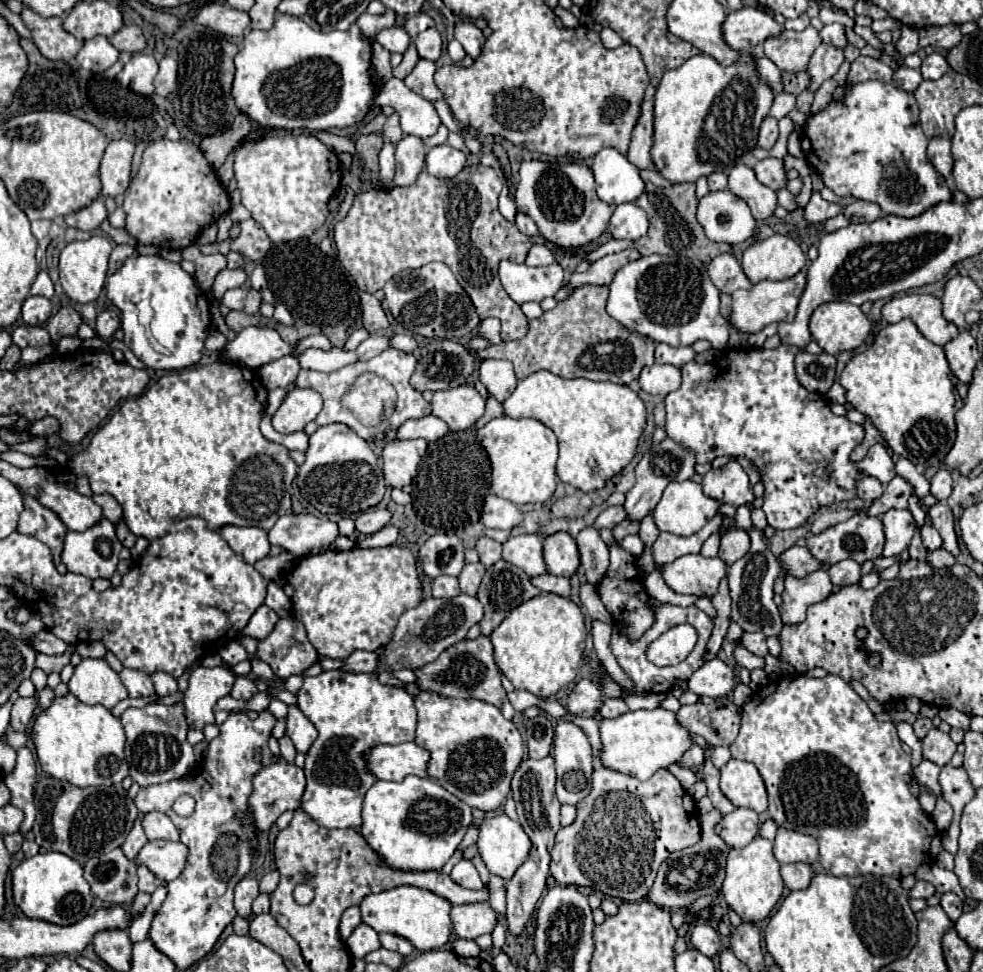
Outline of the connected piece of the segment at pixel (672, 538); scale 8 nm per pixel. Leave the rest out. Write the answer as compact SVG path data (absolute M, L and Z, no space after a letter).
M717 513L701 531L697 531L697 533L691 535L691 537L677 537L677 535L673 535L673 533L659 533L657 541L653 543L655 563L657 563L657 565L665 565L665 563L675 561L677 557L683 557L683 555L689 555L689 553L699 553L703 541L705 541L711 533L719 531L723 519L725 519L725 515L723 515L723 513Z

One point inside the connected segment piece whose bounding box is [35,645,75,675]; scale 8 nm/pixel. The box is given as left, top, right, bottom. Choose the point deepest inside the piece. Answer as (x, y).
(48, 664)

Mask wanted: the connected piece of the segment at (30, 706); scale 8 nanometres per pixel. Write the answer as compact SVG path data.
M19 697L11 709L11 727L15 731L25 731L33 717L35 707L37 707L37 697Z

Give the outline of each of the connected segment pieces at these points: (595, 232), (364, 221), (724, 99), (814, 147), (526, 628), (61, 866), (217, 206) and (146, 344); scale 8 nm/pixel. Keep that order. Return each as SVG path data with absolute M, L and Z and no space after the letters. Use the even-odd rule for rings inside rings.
M523 161L519 169L521 181L515 189L517 211L529 215L539 233L559 247L579 247L595 241L609 225L613 207L603 203L595 193L593 173L579 163L547 163Z
M471 165L463 169L453 179L439 179L423 171L413 185L393 187L393 189L369 189L355 195L353 207L347 217L337 221L333 227L333 241L337 247L337 255L341 265L351 273L357 287L365 293L375 293L381 289L393 275L403 269L417 269L431 261L441 261L451 267L457 275L459 285L469 293L473 305L479 311L481 319L499 317L501 319L501 337L503 341L521 339L527 335L527 317L521 307L505 293L499 281L499 263L509 259L513 263L523 263L527 251L531 247L531 239L523 235L515 223L507 221L497 209L497 197L501 193L503 181L499 173L491 167Z
M705 53L687 59L681 67L663 75L655 93L655 129L651 145L651 161L655 169L671 183L695 183L699 177L707 177L715 171L729 173L729 169L741 163L743 155L753 151L757 145L759 125L769 115L771 103L773 91L759 83L755 65L749 55L743 55L731 67L719 65Z
M863 81L847 85L845 99L811 115L803 129L801 147L809 165L823 177L825 187L839 197L855 197L879 203L885 215L921 215L927 207L951 199L951 189L927 159L929 139L921 131L917 101L911 93L885 81Z
M541 593L521 603L491 633L491 643L497 651L497 667L515 689L529 691L539 699L557 695L563 687L573 683L583 657L583 641L585 625L581 609L571 599L553 593Z
M49 851L45 855L37 853L35 857L21 861L13 869L11 877L13 877L15 903L31 919L43 919L49 923L71 925L71 923L77 923L79 919L87 917L91 911L93 895L91 895L89 883L83 877L83 867L75 859L71 859L63 853L55 853L55 851Z
M163 139L145 149L139 173L125 191L123 209L127 213L125 229L139 243L161 249L183 249L197 239L203 227L229 211L229 195L195 143L187 139L177 143Z
M133 255L117 273L107 275L107 297L113 305L119 305L123 313L123 341L151 369L185 369L199 363L203 357L211 319L207 307L199 305L199 293L201 291L189 273L177 263L161 257ZM161 273L169 273L169 277L163 277ZM151 307L155 309L155 317Z

